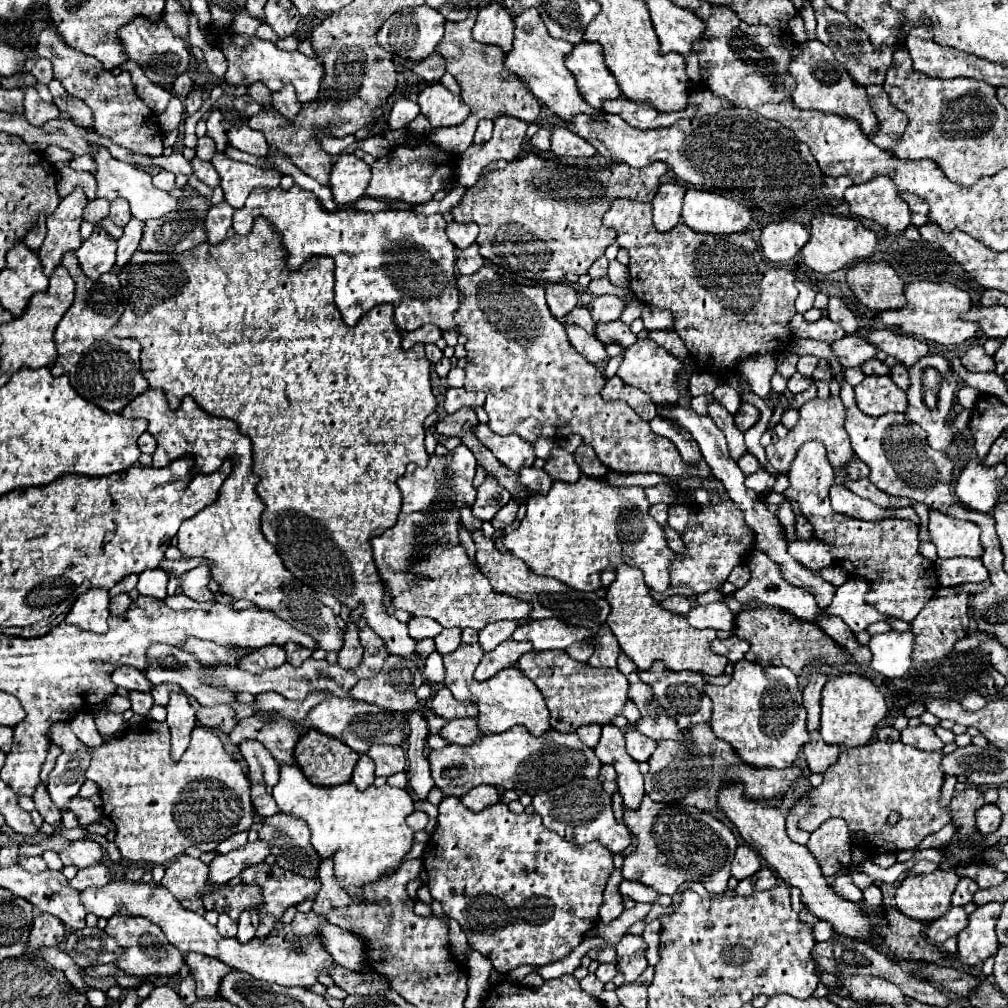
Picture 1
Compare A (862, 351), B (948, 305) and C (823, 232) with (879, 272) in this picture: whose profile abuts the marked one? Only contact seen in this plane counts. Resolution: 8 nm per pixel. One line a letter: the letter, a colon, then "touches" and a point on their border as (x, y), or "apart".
A: apart
B: touches (898, 308)
C: touches (854, 262)

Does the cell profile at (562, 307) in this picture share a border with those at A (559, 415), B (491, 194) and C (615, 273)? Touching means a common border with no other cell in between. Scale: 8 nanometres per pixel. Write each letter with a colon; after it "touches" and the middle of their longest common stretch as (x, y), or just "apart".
A: touches (548, 306)
B: touches (555, 282)
C: apart

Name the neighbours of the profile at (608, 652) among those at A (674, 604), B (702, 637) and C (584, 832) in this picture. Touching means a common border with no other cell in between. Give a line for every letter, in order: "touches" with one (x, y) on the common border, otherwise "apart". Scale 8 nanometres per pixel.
A: apart
B: touches (615, 637)
C: apart

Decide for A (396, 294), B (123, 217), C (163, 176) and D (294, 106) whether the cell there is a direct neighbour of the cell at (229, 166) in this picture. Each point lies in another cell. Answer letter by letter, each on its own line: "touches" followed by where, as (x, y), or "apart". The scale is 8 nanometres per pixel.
A: touches (256, 189)
B: apart
C: apart
D: apart

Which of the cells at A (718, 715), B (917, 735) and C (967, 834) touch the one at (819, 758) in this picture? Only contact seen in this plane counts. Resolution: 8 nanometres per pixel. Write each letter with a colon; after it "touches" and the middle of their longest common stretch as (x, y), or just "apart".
A: touches (807, 742)
B: apart
C: touches (835, 762)

